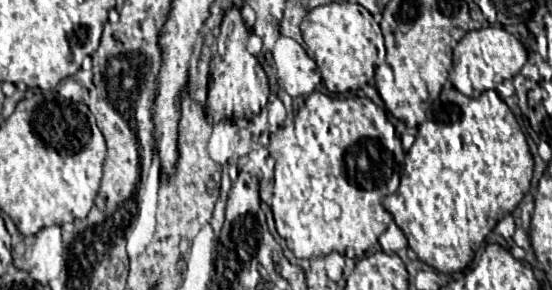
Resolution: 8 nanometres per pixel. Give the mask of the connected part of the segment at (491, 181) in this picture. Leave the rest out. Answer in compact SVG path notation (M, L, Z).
M446 86L438 100L434 100L432 108L428 110L428 118L424 124L418 126L418 136L416 136L416 142L412 144L412 148L406 152L406 157L404 160L404 180L400 182L400 186L394 194L386 196L382 200L382 206L394 216L394 222L400 226L400 230L404 232L404 236L408 238L408 244L410 248L418 254L418 258L436 268L438 272L442 274L454 274L454 272L460 272L468 266L468 262L474 258L474 252L480 248L480 244L484 242L484 238L488 236L488 232L492 231L492 228L498 224L498 220L502 220L504 216L508 216L518 204L520 200L524 198L524 194L528 192L530 188L530 180L532 180L532 172L534 172L534 160L532 160L532 154L530 154L530 148L526 144L526 138L514 118L514 114L510 112L510 108L504 104L504 100L500 100L500 96L494 92L494 90L486 90L482 92L478 98L468 98L464 94L460 94L456 88L452 86Z

